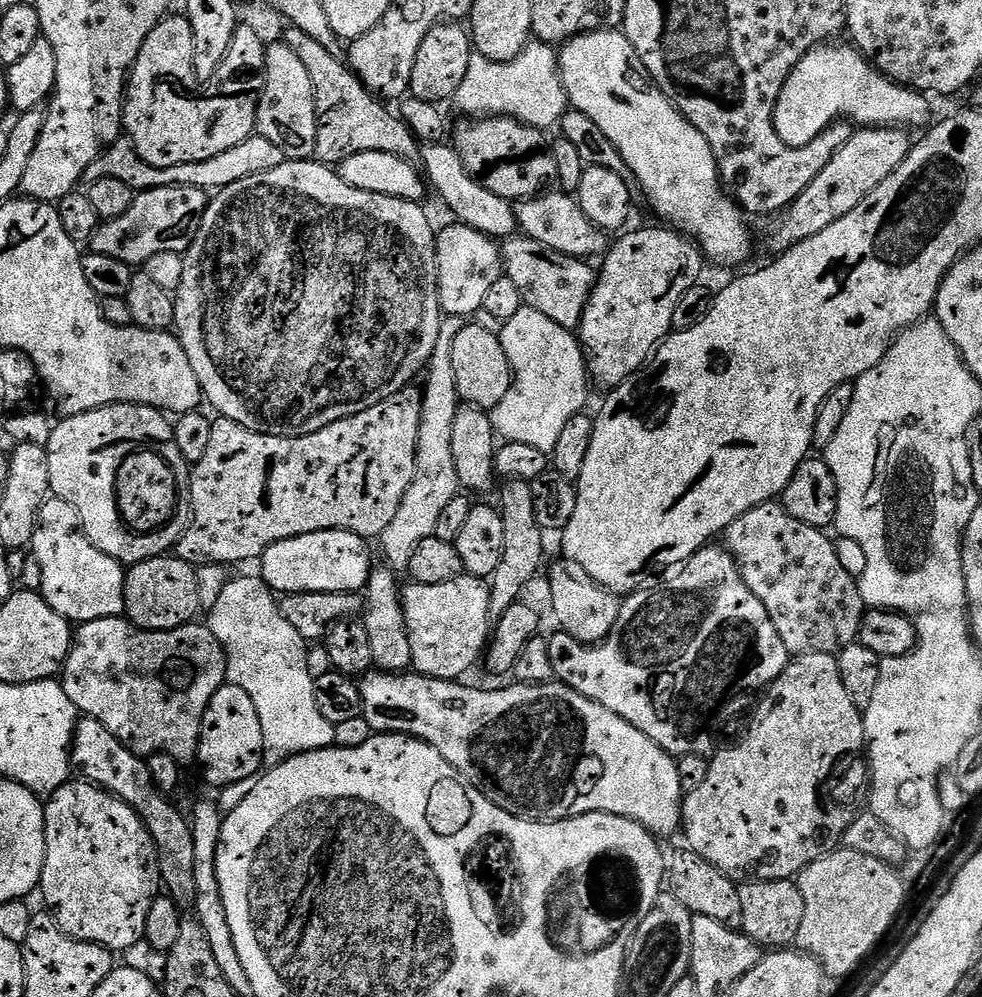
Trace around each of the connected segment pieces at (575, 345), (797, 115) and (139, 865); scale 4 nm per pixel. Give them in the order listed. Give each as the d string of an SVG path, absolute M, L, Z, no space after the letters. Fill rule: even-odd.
M524 305L498 333L512 370L511 388L489 416L497 435L507 443L522 442L551 453L563 427L587 405L590 377L579 339L568 328Z
M829 42L819 44L817 48L811 48L806 58L802 58L802 62L794 66L794 70L788 75L782 86L782 94L774 110L774 126L778 130L778 138L782 138L782 142L786 142L788 148L801 148L814 142L818 134L825 132L841 118L847 118L856 126L870 128L903 126L908 130L920 127L923 129L933 119L932 104L928 101L931 99L925 93L905 88L904 85L889 80L883 72L876 71L851 43L840 43Z
M76 778L69 783L63 784L57 792L47 797L44 804L44 829L46 830L46 858L44 859L44 869L42 870L38 892L39 895L44 895L44 904L49 908L45 909L50 913L52 919L56 921L58 927L71 940L97 944L107 948L113 954L123 954L128 948L134 946L136 942L144 939L146 914L150 914L150 906L158 895L158 873L156 871L156 843L150 838L150 834L146 830L140 815L125 800L119 800L117 796L113 796L111 792L105 792L97 784L90 784L83 778Z

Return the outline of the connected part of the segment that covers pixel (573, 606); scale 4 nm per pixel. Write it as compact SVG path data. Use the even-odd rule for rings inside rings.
M559 563L553 566L552 573L548 576L548 596L552 599L552 612L560 623L559 631L585 646L598 644L610 634L614 622L618 622L621 597L601 584L577 574L567 563Z

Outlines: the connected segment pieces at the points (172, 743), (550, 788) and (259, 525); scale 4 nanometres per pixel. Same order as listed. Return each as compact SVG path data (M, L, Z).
M111 616L86 622L75 629L72 648L62 669L62 683L66 698L74 702L77 713L102 722L135 756L147 758L164 752L178 762L185 762L197 759L206 706L210 706L210 698L226 683L227 674L224 648L203 623L184 624L165 632L147 632L124 616Z
M373 670L359 681L360 697L362 698L362 715L366 722L370 722L373 733L391 734L393 736L413 736L415 740L426 742L450 762L455 775L459 779L469 783L478 789L494 806L506 810L510 814L522 817L523 820L534 820L537 822L547 822L550 820L569 820L582 814L591 812L605 812L606 814L618 814L622 818L637 820L647 830L657 838L672 836L681 831L682 828L682 793L678 782L678 766L676 760L662 746L658 746L642 730L630 726L626 718L606 710L598 702L578 694L578 690L567 688L559 682L549 682L546 684L522 684L512 682L509 688L492 688L487 692L484 688L467 688L464 682L454 680L435 680L429 676L419 674L389 674L379 670Z
M409 386L398 390L398 394L390 394L390 398L378 402L378 406L370 406L370 410L362 410L362 414L342 418L314 434L306 434L305 436L267 436L266 434L258 434L254 430L246 430L246 426L242 426L233 420L213 419L206 455L202 457L202 462L198 462L191 469L190 479L187 481L190 519L187 521L184 533L180 535L174 554L182 562L193 566L206 564L229 566L228 564L244 564L247 560L259 561L263 557L264 551L270 546L302 534L342 530L365 538L379 538L386 530L386 526L390 526L394 514L398 514L398 506L402 506L402 498L406 494L406 490L410 490L410 482L414 482L418 426L422 418L423 401L423 391L419 387Z

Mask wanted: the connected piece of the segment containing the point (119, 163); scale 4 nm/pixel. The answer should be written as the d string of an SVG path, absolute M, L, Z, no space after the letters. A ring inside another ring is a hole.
M258 134L246 138L246 142L238 142L234 150L226 150L223 154L214 154L214 158L206 158L206 162L186 162L182 166L150 166L136 152L136 147L127 138L115 140L109 148L101 152L84 175L88 184L98 182L102 178L118 178L118 182L126 182L133 190L149 188L203 188L219 190L234 182L242 182L242 178L250 178L254 174L266 174L266 170L274 170L274 166L282 166L286 162L285 154Z

